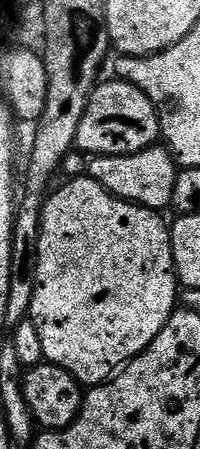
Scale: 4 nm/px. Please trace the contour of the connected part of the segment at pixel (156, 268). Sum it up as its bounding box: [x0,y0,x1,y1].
[30,176,178,388]

